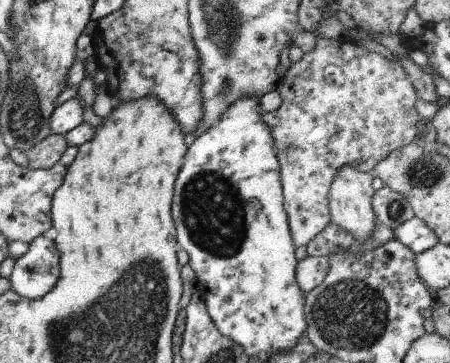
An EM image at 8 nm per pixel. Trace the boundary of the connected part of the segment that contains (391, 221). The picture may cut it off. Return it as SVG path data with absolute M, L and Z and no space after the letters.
M385 185L373 192L371 207L378 223L389 229L395 229L414 217L408 199Z

